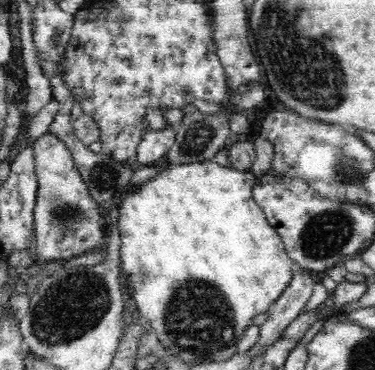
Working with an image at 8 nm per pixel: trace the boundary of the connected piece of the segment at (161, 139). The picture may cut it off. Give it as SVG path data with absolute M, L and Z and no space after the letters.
M167 124L165 130L151 130L139 146L139 166L153 166L163 162L169 148L173 148L177 132Z

